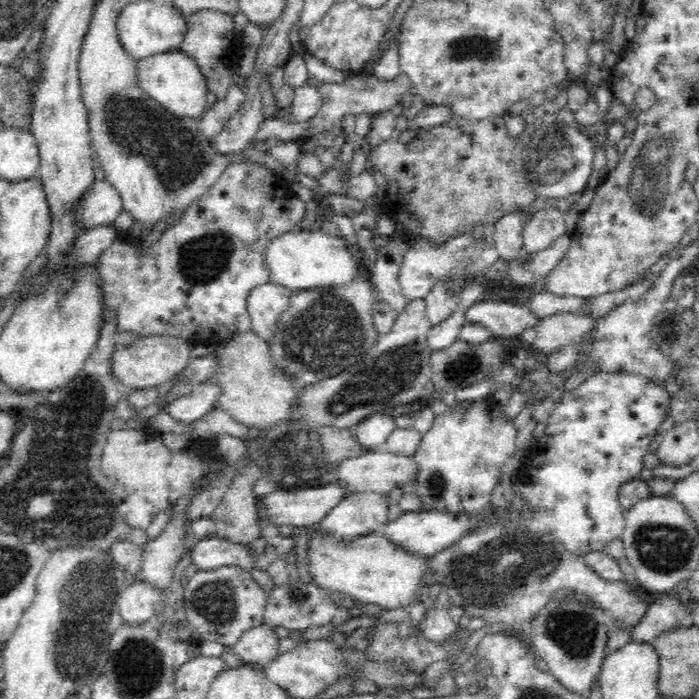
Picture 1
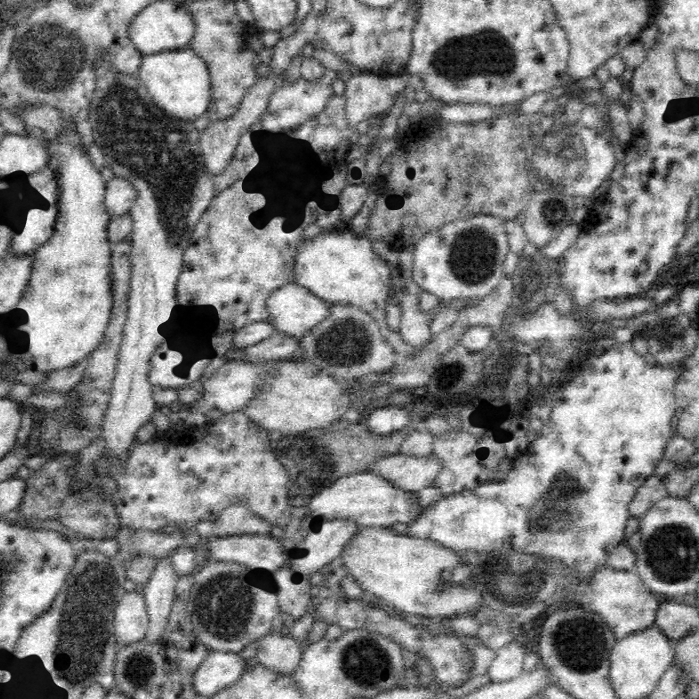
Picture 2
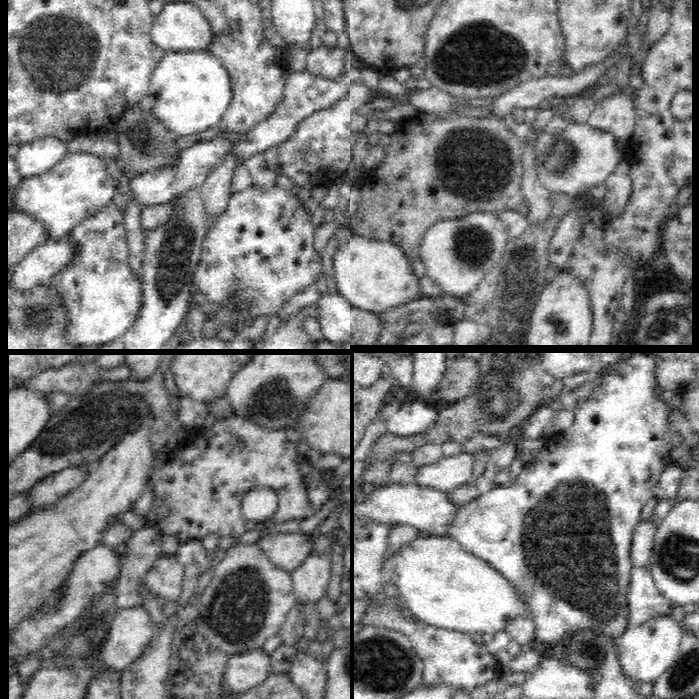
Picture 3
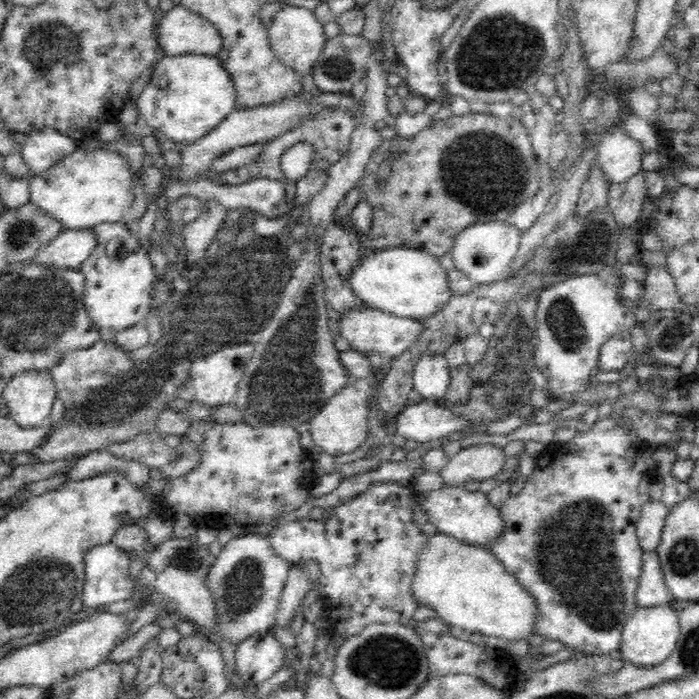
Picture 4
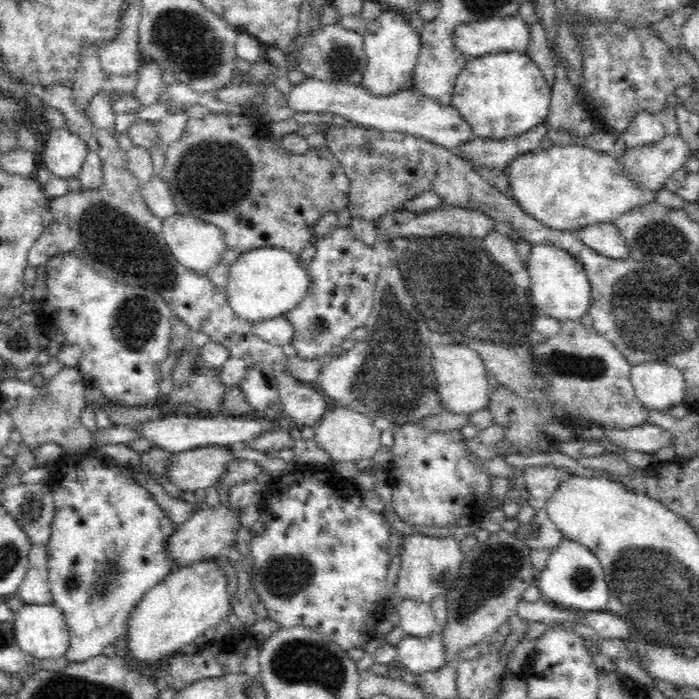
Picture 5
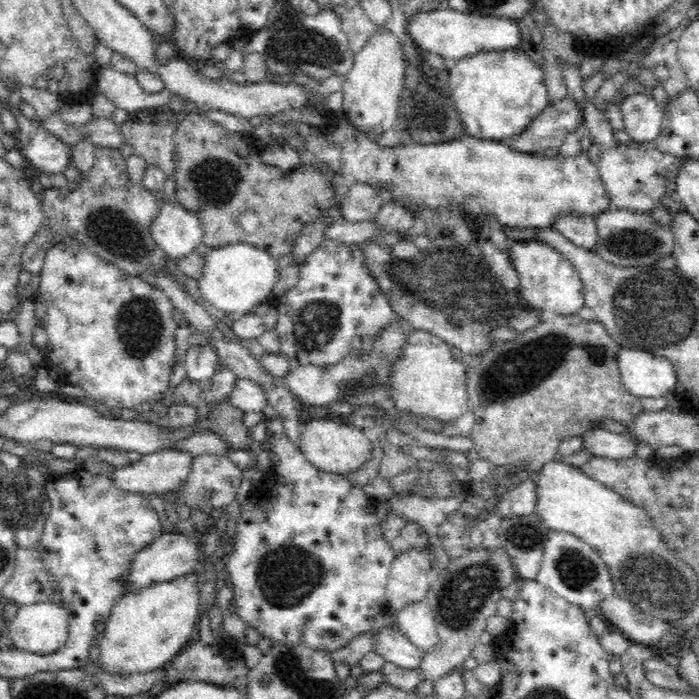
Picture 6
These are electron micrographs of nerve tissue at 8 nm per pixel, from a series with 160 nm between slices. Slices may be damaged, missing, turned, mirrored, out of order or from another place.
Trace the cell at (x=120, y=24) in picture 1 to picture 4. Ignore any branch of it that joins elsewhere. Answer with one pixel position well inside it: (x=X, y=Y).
(x=181, y=32)

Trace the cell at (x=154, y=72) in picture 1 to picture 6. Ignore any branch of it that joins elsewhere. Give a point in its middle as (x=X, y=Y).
(x=497, y=94)

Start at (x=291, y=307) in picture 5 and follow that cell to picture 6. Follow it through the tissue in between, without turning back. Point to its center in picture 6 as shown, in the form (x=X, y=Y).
(x=238, y=278)

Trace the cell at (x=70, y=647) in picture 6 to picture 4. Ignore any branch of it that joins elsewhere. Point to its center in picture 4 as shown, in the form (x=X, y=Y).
(x=569, y=539)

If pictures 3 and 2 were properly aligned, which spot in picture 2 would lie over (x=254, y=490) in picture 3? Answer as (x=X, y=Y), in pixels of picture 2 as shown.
(x=245, y=485)

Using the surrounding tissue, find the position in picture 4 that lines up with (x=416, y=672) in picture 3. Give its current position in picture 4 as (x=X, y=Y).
(x=412, y=669)

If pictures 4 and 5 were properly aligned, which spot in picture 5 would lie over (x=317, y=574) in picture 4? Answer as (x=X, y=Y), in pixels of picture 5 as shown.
(x=381, y=574)

